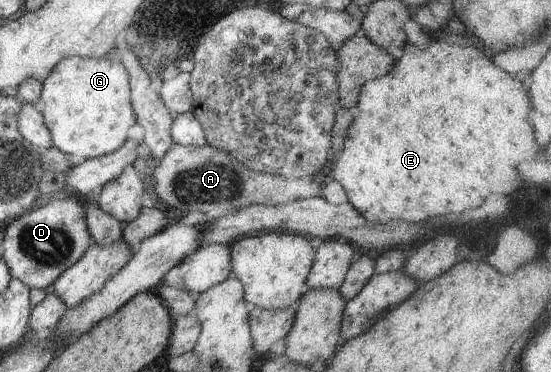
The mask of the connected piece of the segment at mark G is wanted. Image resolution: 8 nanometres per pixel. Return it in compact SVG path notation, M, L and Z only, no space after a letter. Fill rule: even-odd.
M114 55L99 59L69 56L60 61L42 83L39 110L50 131L52 144L59 151L85 160L93 159L117 151L128 140L128 130L136 123L130 101L133 88L125 66Z

